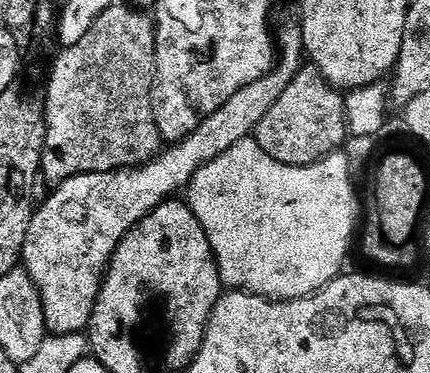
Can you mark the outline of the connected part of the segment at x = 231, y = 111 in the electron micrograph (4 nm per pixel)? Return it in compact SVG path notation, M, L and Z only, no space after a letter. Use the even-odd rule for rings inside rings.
M298 21L287 22L283 27L278 27L277 30L277 65L271 69L268 74L261 76L261 80L253 80L253 84L249 84L245 88L238 90L233 96L229 96L229 100L225 100L225 104L221 104L221 108L217 108L217 112L213 112L209 117L204 118L200 126L192 132L187 138L181 141L168 145L158 156L146 162L143 166L132 166L130 170L110 170L109 172L97 172L96 174L82 174L81 176L73 176L69 180L58 183L54 187L55 190L43 202L43 207L36 209L31 216L31 223L29 224L29 232L25 236L25 244L23 245L23 256L21 259L22 269L26 270L27 275L33 280L33 284L39 289L39 295L43 301L43 311L45 312L45 320L47 321L47 329L52 335L56 334L77 334L86 331L91 313L93 312L93 304L99 295L99 287L103 285L103 276L107 272L107 265L111 263L113 252L121 244L121 240L126 234L138 224L142 218L149 216L149 212L157 209L162 202L168 201L172 196L178 192L186 191L187 186L191 182L193 175L200 170L205 164L209 164L217 156L221 156L225 152L229 152L229 148L233 148L233 144L237 144L241 140L252 137L257 128L257 124L261 124L261 120L265 120L266 113L269 108L273 108L273 104L277 104L277 99L280 98L281 92L285 92L285 88L289 88L289 84L293 84L293 80L297 76L297 72L304 69L305 66L305 51L303 49L303 28Z

